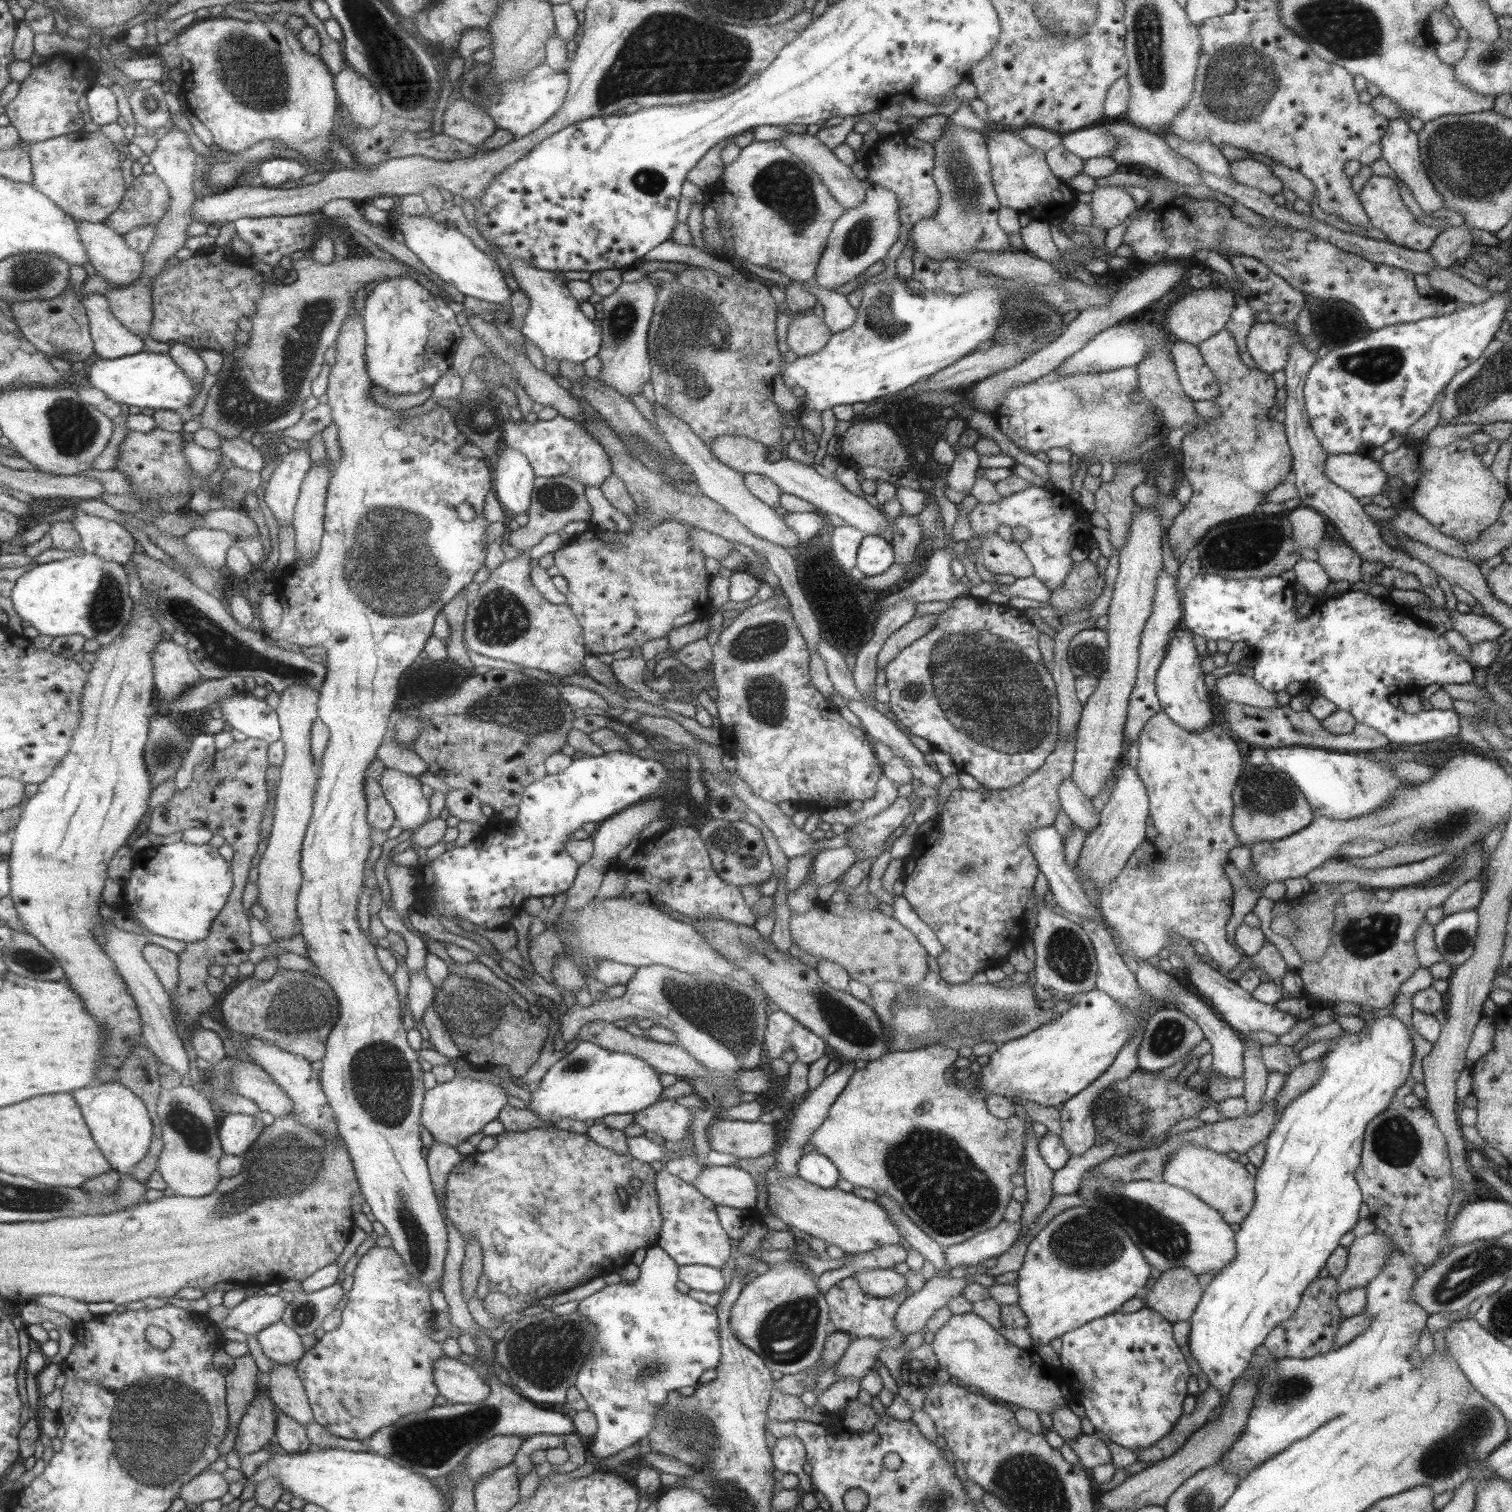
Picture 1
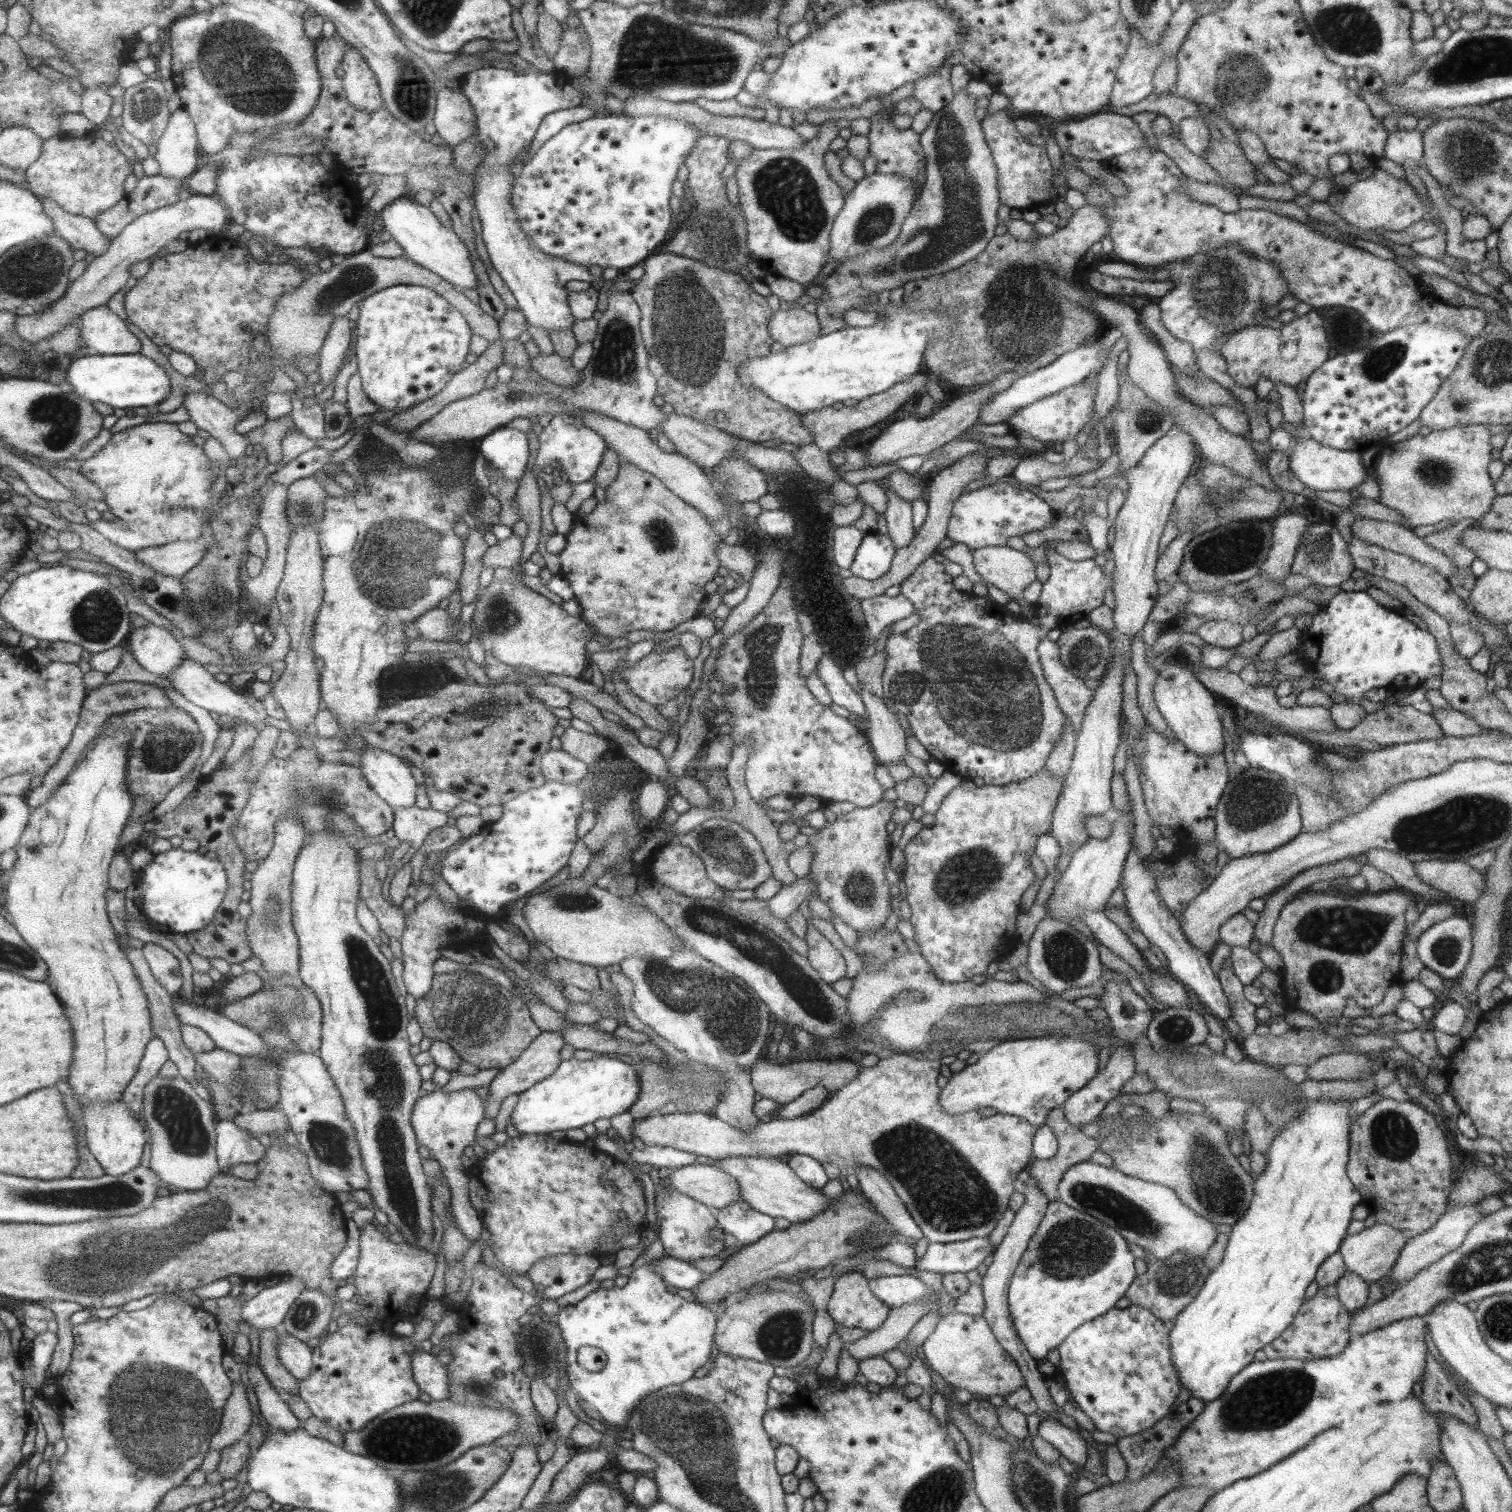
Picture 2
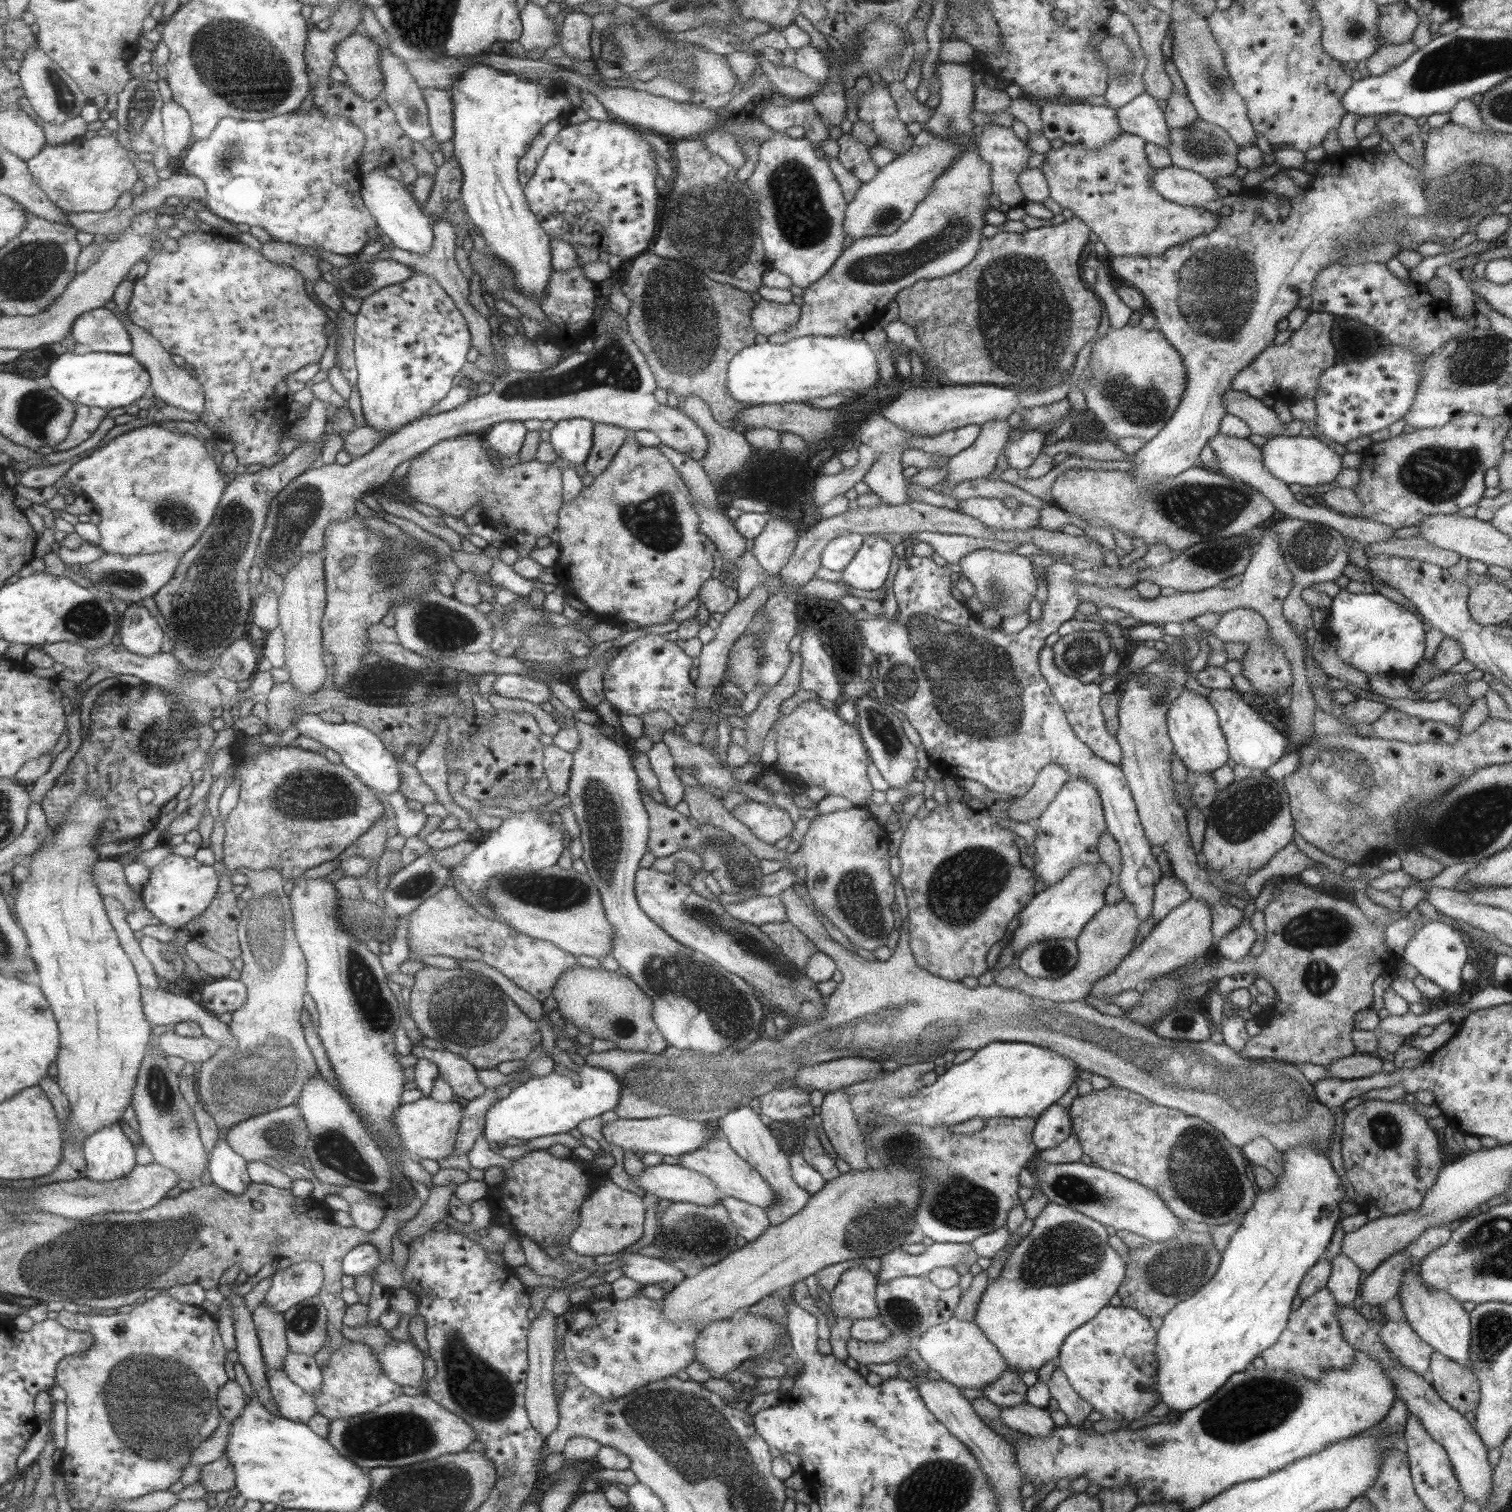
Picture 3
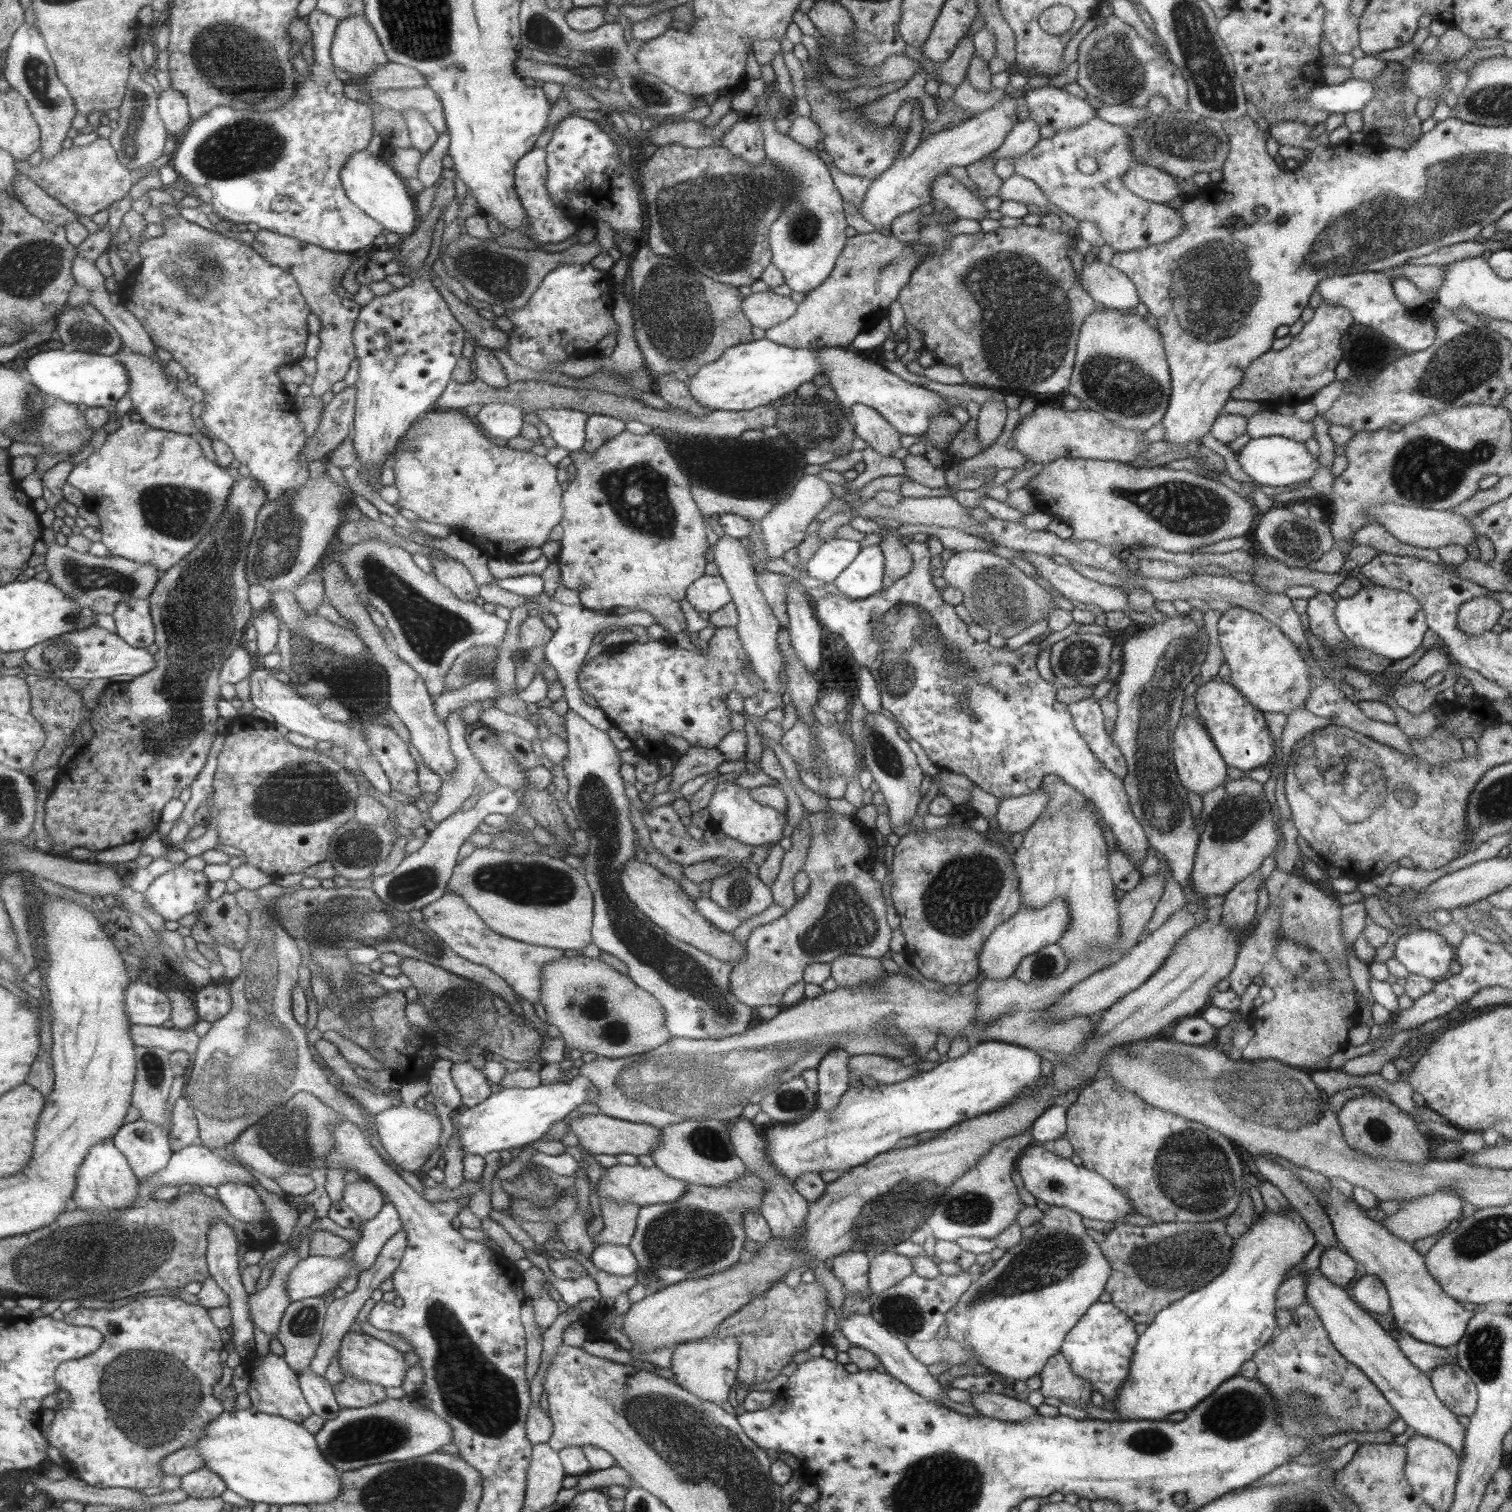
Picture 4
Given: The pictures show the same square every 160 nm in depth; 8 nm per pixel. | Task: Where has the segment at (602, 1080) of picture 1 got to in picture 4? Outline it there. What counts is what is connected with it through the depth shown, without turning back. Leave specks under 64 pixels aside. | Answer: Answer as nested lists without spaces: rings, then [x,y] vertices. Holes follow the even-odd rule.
[[[578,1074],[567,1082],[551,1084],[540,1084],[535,1088],[507,1088],[501,1087],[500,1090],[493,1093],[485,1102],[474,1107],[466,1107],[459,1117],[457,1124],[457,1133],[461,1135],[461,1145],[465,1155],[487,1156],[490,1152],[499,1152],[506,1150],[515,1153],[528,1144],[539,1142],[545,1135],[545,1132],[563,1120],[567,1114],[575,1110],[576,1106],[583,1103],[593,1103],[596,1099],[596,1092],[588,1092],[588,1078]]]

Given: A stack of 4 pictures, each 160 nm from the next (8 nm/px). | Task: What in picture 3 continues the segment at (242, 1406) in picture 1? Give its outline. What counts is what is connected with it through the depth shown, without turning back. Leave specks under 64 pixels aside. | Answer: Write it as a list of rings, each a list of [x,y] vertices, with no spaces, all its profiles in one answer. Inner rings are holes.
[[[222,1419],[220,1427],[209,1437],[200,1444],[199,1448],[191,1453],[190,1465],[204,1467],[211,1462],[219,1460],[221,1457],[226,1456],[228,1449],[228,1438],[232,1431],[232,1422]]]

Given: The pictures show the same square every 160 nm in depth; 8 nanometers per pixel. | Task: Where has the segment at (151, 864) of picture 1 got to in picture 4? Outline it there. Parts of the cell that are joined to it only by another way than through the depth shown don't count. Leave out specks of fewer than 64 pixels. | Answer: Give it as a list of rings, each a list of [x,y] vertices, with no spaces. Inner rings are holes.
[[[182,863],[153,882],[145,892],[146,900],[166,920],[177,922],[209,904],[209,883],[203,871],[189,870]]]

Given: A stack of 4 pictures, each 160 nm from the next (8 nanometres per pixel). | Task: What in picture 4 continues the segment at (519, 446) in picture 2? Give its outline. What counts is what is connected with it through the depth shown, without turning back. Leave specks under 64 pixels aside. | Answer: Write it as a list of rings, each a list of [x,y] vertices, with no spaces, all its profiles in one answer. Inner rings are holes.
[[[505,403],[484,404],[477,414],[478,421],[498,441],[505,442],[520,434],[524,410]]]

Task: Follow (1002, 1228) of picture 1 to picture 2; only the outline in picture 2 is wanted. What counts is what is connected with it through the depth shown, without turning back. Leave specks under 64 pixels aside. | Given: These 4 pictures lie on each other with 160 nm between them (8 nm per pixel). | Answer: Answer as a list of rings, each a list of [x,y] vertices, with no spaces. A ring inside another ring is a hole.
[[[968,1238],[957,1242],[928,1242],[927,1250],[915,1262],[914,1269],[925,1272],[965,1273],[975,1270],[996,1248],[985,1238]]]

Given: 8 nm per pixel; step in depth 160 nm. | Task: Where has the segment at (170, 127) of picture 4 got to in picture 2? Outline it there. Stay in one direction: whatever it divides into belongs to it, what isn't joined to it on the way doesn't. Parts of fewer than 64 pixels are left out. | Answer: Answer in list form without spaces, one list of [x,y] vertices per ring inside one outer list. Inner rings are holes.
[[[187,109],[172,112],[170,123],[157,143],[154,158],[160,165],[160,175],[187,180],[201,168],[198,130]]]

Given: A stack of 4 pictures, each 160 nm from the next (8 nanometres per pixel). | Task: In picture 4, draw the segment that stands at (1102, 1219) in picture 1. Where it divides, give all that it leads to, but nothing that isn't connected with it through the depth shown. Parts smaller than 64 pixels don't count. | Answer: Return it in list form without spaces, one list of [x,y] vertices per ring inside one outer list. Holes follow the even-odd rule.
[[[1049,1206],[1039,1220],[1041,1227],[1039,1227],[1032,1237],[1023,1237],[1015,1246],[1009,1248],[999,1260],[995,1261],[993,1266],[981,1273],[976,1280],[972,1280],[970,1285],[965,1289],[965,1292],[961,1293],[957,1302],[949,1308],[948,1312],[945,1311],[944,1323],[948,1337],[969,1348],[970,1352],[972,1352],[972,1356],[976,1358],[976,1362],[987,1368],[990,1372],[996,1372],[1011,1381],[1024,1381],[1037,1375],[1043,1368],[1045,1362],[1047,1362],[1047,1359],[1059,1350],[1065,1335],[1070,1328],[1073,1328],[1073,1325],[1079,1318],[1081,1318],[1081,1315],[1086,1311],[1086,1308],[1089,1308],[1090,1304],[1097,1302],[1098,1296],[1103,1293],[1104,1284],[1110,1273],[1109,1263],[1107,1263],[1107,1259],[1101,1255],[1099,1244],[1095,1243],[1093,1239],[1085,1233],[1086,1228],[1081,1223],[1082,1218],[1083,1216],[1067,1208]]]

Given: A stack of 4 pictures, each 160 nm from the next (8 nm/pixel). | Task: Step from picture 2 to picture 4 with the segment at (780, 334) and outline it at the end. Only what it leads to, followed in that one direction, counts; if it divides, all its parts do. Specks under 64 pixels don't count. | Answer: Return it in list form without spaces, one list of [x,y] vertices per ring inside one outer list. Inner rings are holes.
[[[753,292],[743,298],[741,311],[751,325],[763,330],[786,321],[796,312],[796,304],[789,297],[773,292]]]

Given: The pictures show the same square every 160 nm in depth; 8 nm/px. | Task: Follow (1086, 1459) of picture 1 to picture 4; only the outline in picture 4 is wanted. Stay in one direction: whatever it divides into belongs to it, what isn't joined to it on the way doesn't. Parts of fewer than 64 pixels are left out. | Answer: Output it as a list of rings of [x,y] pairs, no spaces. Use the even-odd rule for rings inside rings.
[[[971,1393],[970,1405],[979,1415],[1004,1421],[1018,1421],[1039,1414],[1035,1407],[1017,1400],[1010,1394]]]

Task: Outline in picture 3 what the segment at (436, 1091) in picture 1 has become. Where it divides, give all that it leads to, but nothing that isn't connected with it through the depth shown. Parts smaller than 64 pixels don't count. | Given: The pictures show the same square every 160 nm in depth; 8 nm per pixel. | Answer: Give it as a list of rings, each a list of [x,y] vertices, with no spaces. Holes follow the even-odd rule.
[[[422,1097],[414,1102],[401,1105],[395,1112],[395,1123],[406,1153],[417,1155],[421,1160],[437,1161],[455,1155],[457,1136],[461,1132],[461,1120],[465,1114],[463,1099],[441,1102],[433,1097]]]

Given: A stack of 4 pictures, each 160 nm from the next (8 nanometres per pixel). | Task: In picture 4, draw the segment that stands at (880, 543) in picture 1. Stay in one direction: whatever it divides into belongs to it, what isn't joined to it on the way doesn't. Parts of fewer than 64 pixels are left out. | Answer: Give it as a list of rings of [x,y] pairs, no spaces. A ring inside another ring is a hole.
[[[869,545],[859,549],[855,558],[835,577],[834,585],[843,595],[852,599],[864,599],[878,593],[882,588],[883,555],[877,545]]]

